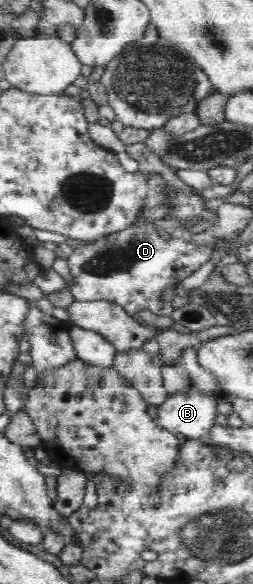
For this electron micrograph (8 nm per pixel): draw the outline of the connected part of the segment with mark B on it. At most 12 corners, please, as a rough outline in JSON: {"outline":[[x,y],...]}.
{"outline":[[191,386],[157,410],[156,424],[201,440],[217,425],[222,393]]}

